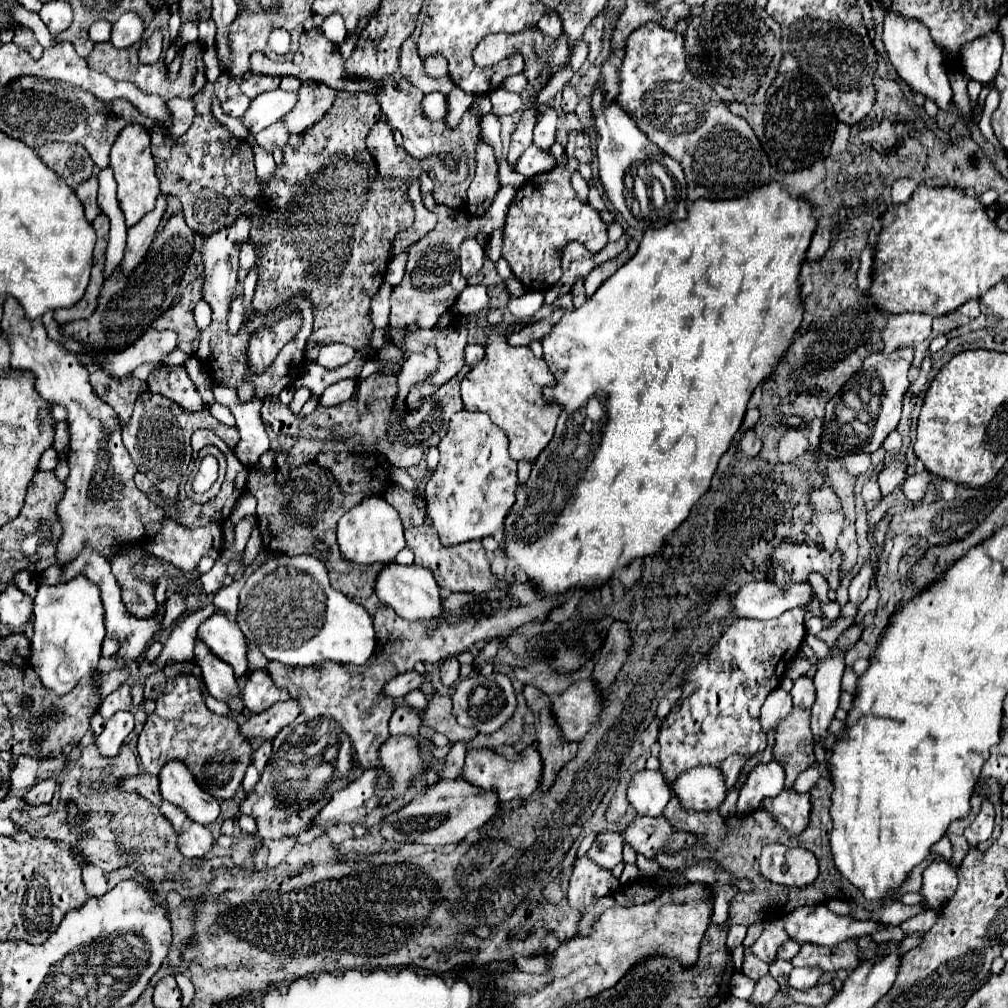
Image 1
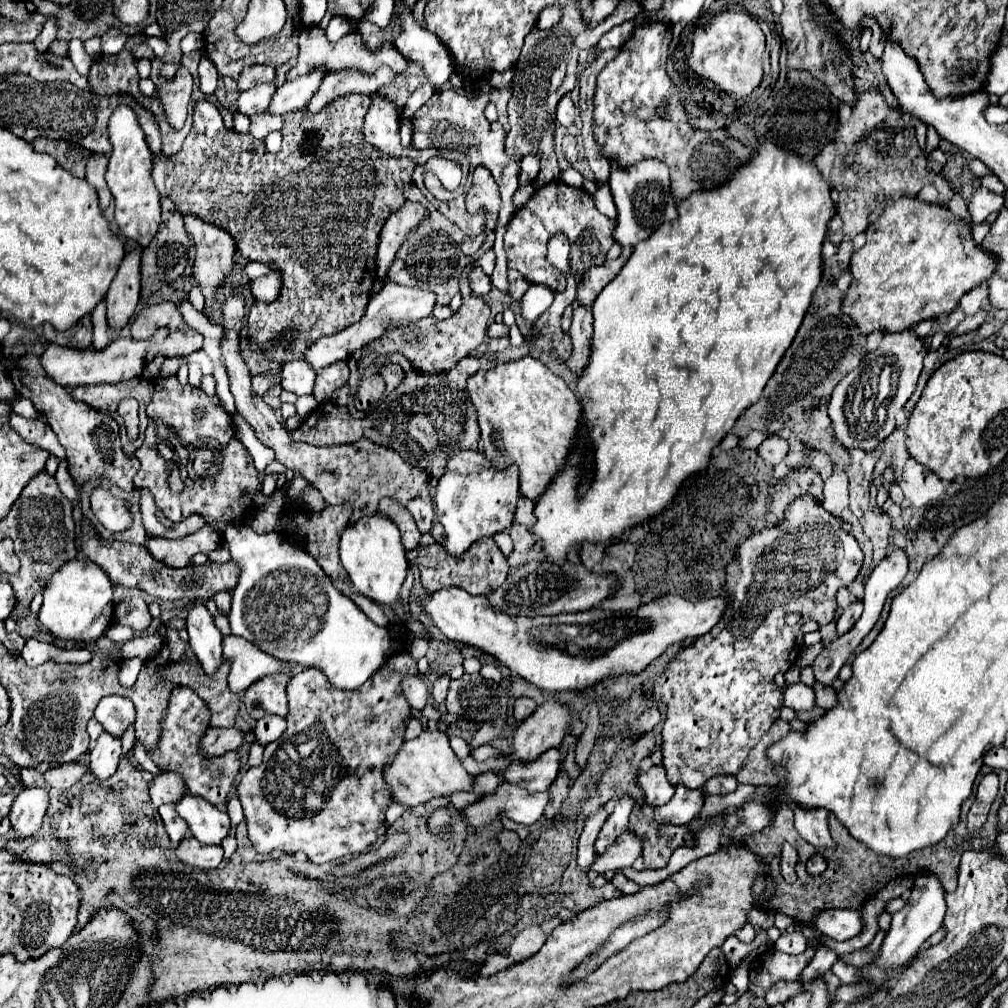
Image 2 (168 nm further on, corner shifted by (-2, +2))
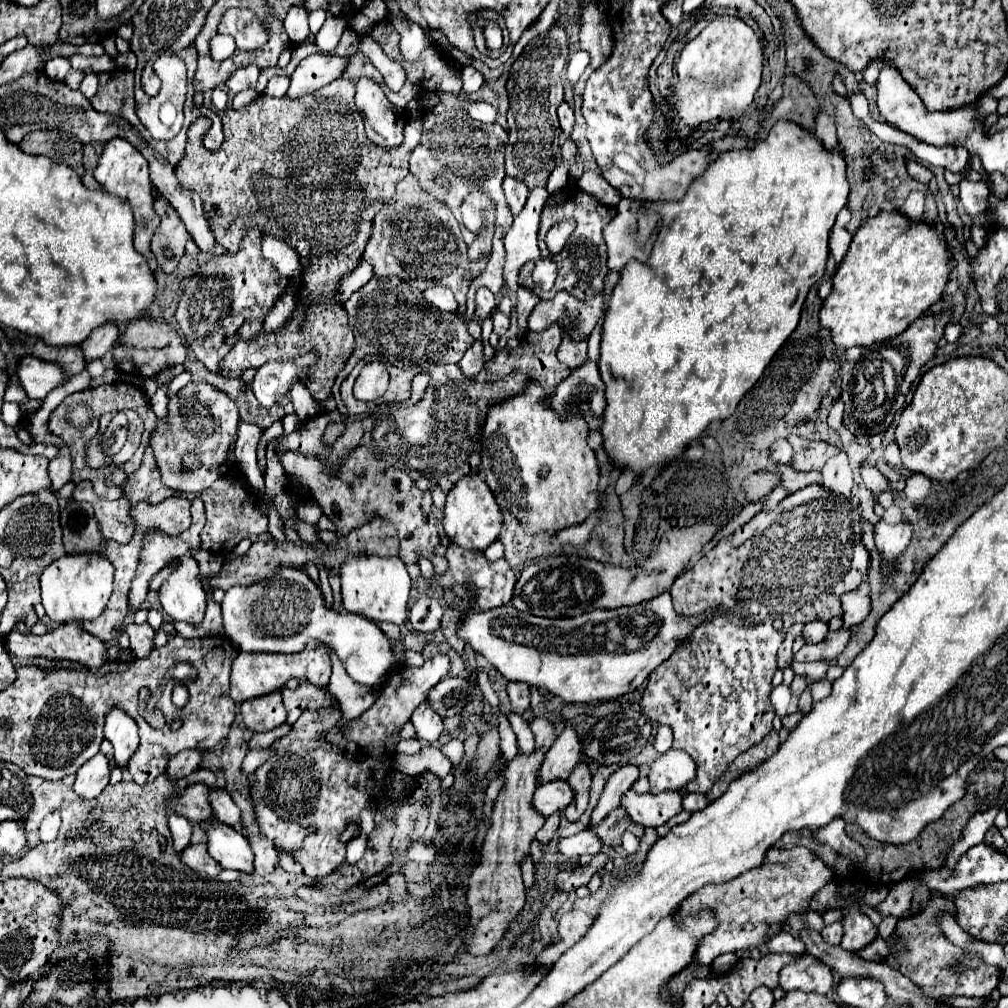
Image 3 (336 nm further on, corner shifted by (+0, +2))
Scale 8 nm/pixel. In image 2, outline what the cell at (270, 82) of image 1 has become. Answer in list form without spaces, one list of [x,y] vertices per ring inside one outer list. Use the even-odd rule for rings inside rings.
[[[271,65],[247,67],[247,69],[243,69],[243,73],[237,79],[239,91],[247,91],[259,83],[273,83],[273,81],[275,81],[275,69],[271,69]]]

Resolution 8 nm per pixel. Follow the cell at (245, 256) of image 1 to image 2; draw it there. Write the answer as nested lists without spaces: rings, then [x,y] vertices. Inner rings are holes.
[[[267,275],[267,277],[259,277],[259,279],[251,279],[247,285],[249,285],[253,299],[271,303],[281,291],[281,277],[279,275]],[[253,281],[255,281],[255,285],[253,285]]]

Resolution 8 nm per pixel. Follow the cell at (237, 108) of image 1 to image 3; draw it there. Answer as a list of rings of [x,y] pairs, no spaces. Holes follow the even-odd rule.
[[[275,75],[269,79],[265,93],[273,95],[273,97],[283,97],[287,93],[287,89],[289,89],[289,77],[287,75]]]

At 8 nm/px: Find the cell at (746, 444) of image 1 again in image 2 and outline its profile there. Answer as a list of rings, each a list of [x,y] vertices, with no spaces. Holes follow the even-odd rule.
[[[773,435],[773,437],[767,437],[759,447],[757,447],[757,453],[759,457],[767,463],[767,465],[777,465],[785,459],[787,455],[787,441],[779,435]]]

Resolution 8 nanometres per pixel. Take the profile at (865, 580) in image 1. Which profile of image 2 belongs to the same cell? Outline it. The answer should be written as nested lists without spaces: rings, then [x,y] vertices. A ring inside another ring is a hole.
[[[857,599],[857,601],[851,603],[847,609],[843,609],[841,617],[837,619],[837,633],[839,633],[839,635],[847,633],[847,631],[855,625],[855,621],[861,617],[861,611],[863,611],[863,603],[861,603],[861,599]]]

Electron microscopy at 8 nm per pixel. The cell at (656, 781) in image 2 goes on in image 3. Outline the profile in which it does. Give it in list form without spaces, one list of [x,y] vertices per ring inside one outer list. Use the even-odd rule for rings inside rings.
[[[669,749],[651,765],[651,793],[681,791],[695,777],[695,769],[695,761],[685,751]]]

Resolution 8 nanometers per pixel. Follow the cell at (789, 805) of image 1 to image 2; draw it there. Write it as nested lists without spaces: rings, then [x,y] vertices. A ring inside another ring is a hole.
[[[793,805],[797,833],[815,847],[831,847],[833,841],[827,829],[827,809],[803,809]]]

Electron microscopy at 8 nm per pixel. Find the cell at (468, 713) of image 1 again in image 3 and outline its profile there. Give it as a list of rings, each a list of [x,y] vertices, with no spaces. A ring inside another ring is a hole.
[[[445,677],[433,689],[429,689],[429,695],[425,697],[425,701],[441,717],[453,717],[461,713],[463,707],[469,705],[473,697],[479,693],[481,693],[479,687],[475,687],[469,679]]]

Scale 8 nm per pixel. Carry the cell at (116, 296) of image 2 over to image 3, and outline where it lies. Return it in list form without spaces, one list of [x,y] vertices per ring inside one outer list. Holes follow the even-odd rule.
[[[107,323],[107,325],[95,329],[95,331],[81,343],[83,357],[85,357],[85,365],[89,365],[89,363],[95,361],[95,359],[101,359],[101,357],[115,345],[117,339],[119,339],[119,327],[117,327],[117,325]]]

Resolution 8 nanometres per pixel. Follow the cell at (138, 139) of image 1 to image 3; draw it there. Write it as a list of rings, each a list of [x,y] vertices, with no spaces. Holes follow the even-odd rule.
[[[111,139],[111,141],[107,141],[103,145],[103,153],[101,153],[99,163],[95,167],[95,179],[103,185],[105,191],[115,193],[121,199],[129,201],[129,205],[133,209],[133,215],[135,215],[135,249],[149,259],[149,265],[157,263],[153,259],[153,253],[151,253],[149,245],[151,245],[151,237],[153,237],[155,229],[159,227],[159,215],[153,209],[155,197],[151,193],[153,185],[149,181],[149,169],[147,169],[145,157],[133,145],[129,145],[129,141],[125,141],[125,139]]]

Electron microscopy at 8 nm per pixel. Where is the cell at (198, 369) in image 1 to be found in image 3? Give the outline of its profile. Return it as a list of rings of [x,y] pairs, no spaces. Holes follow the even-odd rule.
[[[161,385],[157,389],[157,393],[153,395],[153,399],[151,399],[151,407],[153,407],[153,411],[155,411],[155,415],[157,415],[159,421],[163,421],[167,417],[167,403],[169,403],[167,385]]]

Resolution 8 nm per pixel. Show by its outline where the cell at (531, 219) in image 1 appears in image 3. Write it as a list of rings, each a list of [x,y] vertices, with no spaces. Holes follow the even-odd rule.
[[[567,185],[565,189],[561,189],[559,193],[551,195],[543,215],[541,215],[541,229],[539,229],[539,249],[541,249],[541,257],[547,257],[547,247],[545,247],[545,239],[543,233],[547,233],[551,229],[553,223],[557,223],[557,219],[575,219],[577,221],[577,229],[573,231],[573,241],[569,241],[563,251],[559,255],[553,257],[553,261],[557,263],[557,283],[551,291],[543,291],[539,289],[533,279],[531,279],[531,271],[533,271],[533,263],[525,263],[523,269],[519,271],[519,285],[531,289],[537,297],[541,299],[549,299],[549,295],[555,295],[557,291],[567,291],[577,299],[585,299],[587,295],[595,295],[601,293],[605,287],[605,277],[607,277],[607,249],[605,249],[605,239],[603,239],[603,229],[605,225],[609,225],[609,221],[617,215],[615,207],[603,205],[599,203],[595,197],[589,197],[585,191],[581,191],[575,185]]]

